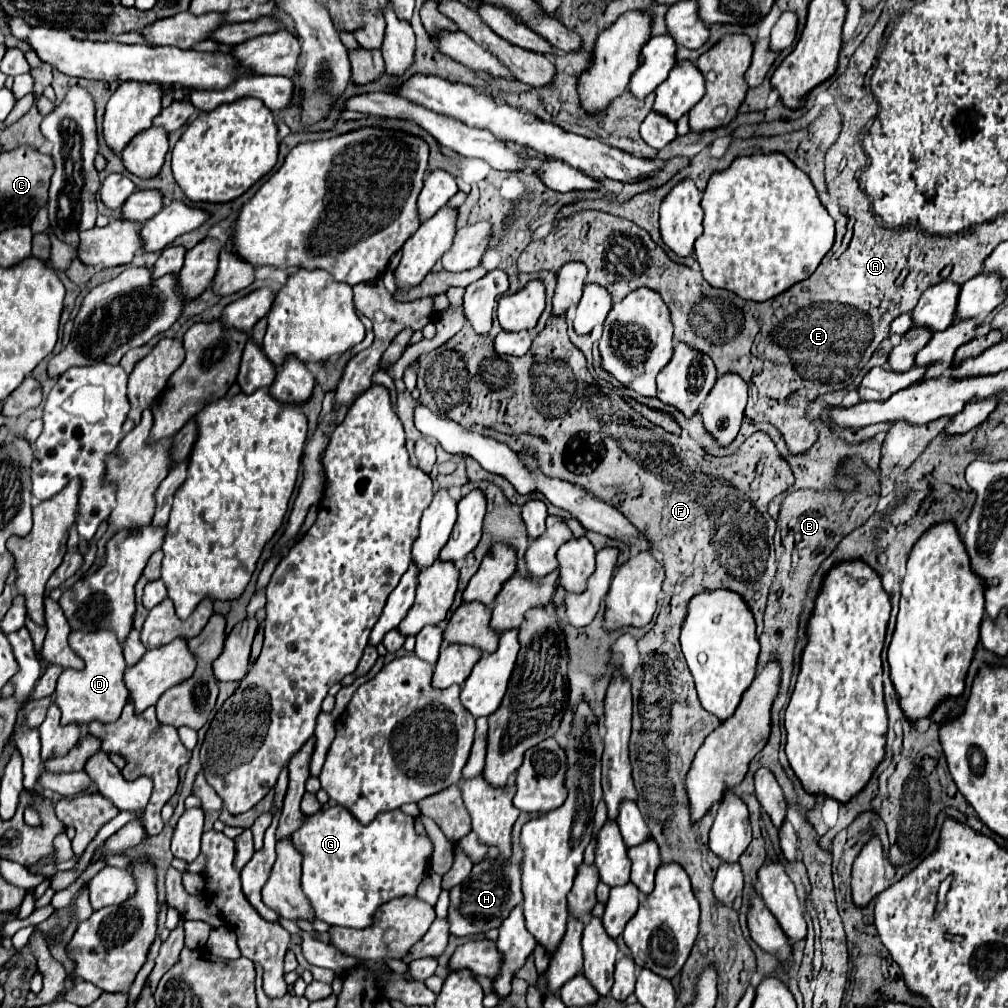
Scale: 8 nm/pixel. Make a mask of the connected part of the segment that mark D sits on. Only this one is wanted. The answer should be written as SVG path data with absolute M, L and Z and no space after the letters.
M108 630L104 632L72 632L70 634L70 648L82 656L86 668L84 670L64 670L58 678L56 686L56 706L62 710L62 726L78 724L82 734L86 734L86 726L94 720L112 722L122 712L128 700L128 688L124 684L124 670L126 662L122 656L122 646L118 644L116 636Z

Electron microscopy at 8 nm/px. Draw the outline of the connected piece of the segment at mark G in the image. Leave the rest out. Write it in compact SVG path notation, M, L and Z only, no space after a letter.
M330 806L328 810L312 814L302 828L292 834L292 840L302 852L302 892L310 900L316 918L346 928L366 928L372 924L372 916L380 904L404 894L414 896L432 852L430 838L418 836L412 816L402 810L382 812L368 826L362 826L344 806Z

